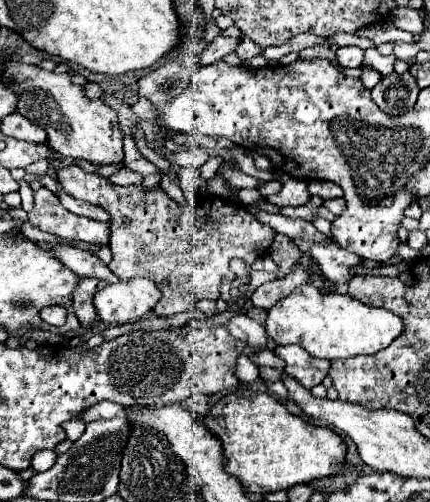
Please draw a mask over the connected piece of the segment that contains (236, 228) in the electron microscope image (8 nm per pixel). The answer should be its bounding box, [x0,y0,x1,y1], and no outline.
[54,162,276,316]

